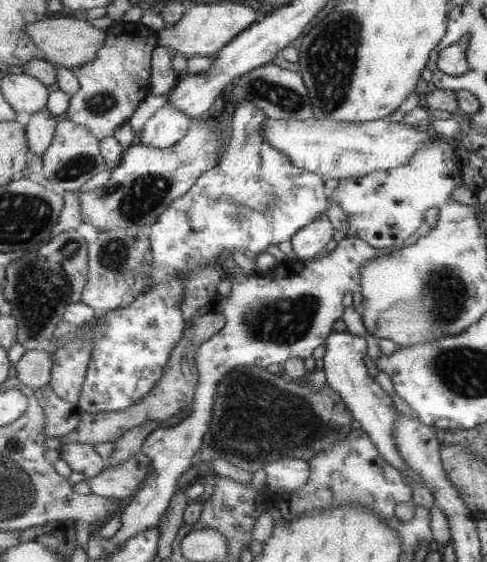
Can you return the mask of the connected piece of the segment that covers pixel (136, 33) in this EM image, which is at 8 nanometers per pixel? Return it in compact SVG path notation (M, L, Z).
M115 22L107 31L105 45L97 58L83 66L73 68L81 88L70 97L67 119L88 128L99 140L114 136L128 123L138 109L140 101L151 95L154 50L158 35L141 22Z

